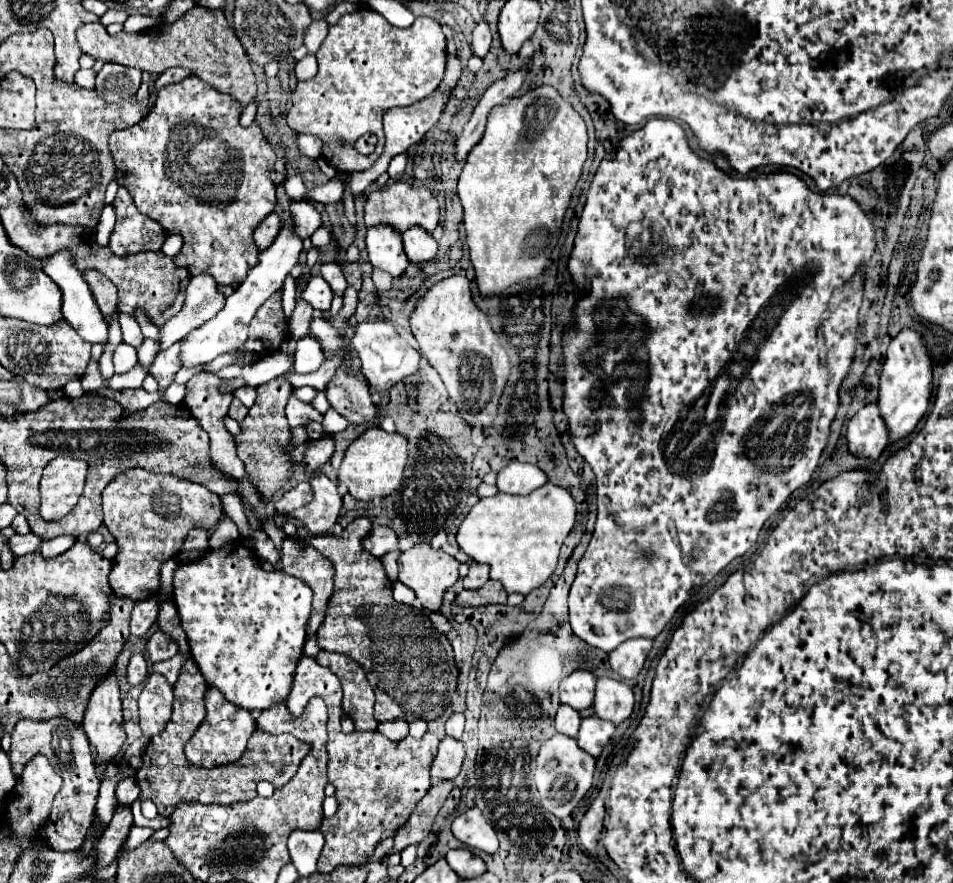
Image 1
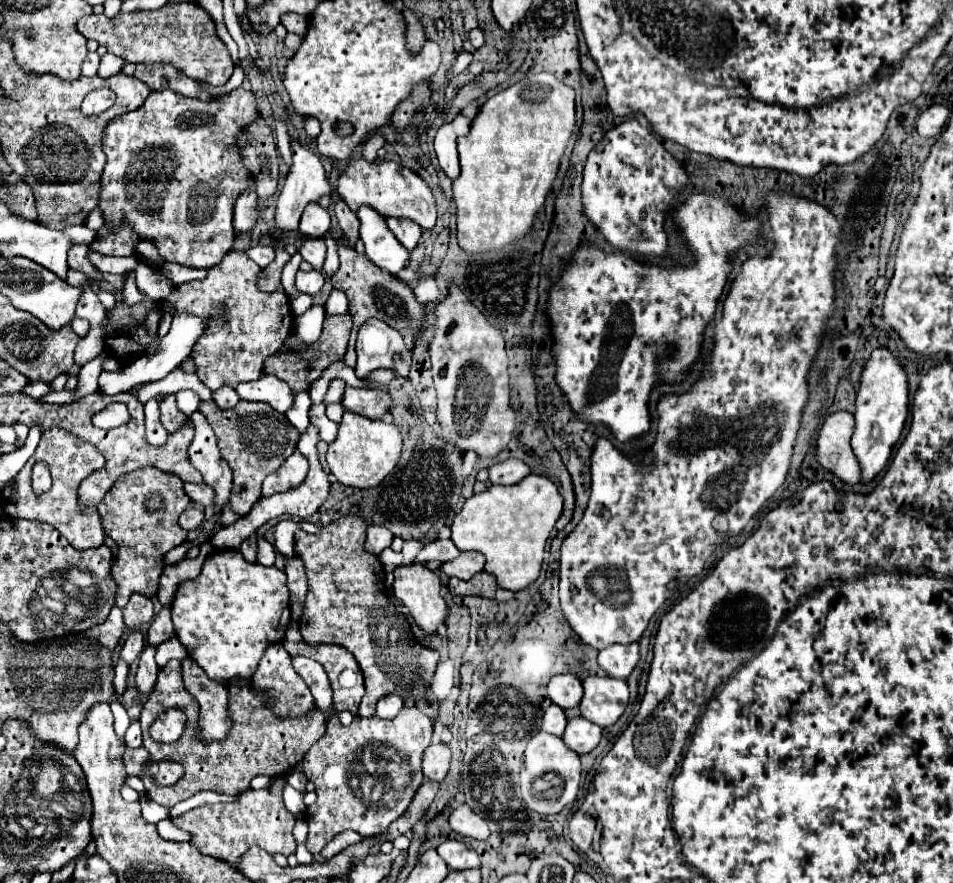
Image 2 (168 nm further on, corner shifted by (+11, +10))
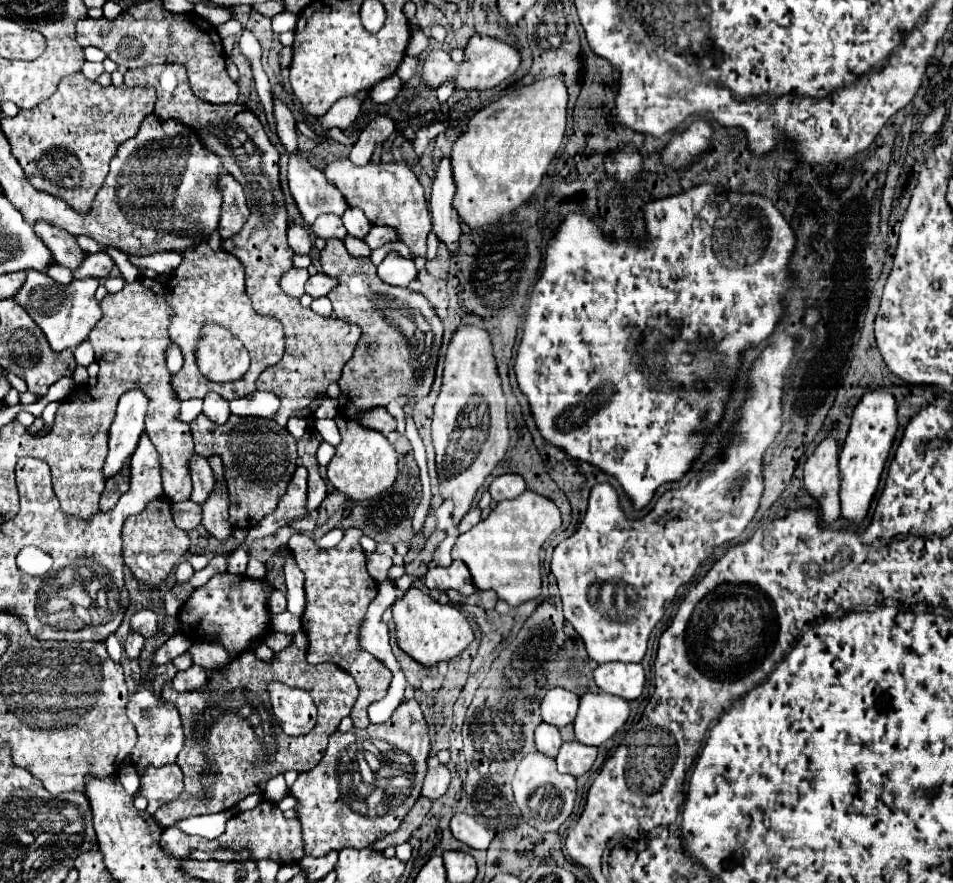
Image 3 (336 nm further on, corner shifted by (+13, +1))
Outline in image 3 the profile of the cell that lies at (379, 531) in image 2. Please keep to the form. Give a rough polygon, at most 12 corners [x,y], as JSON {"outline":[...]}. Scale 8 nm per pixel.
{"outline":[[380,553],[368,555],[368,573],[374,581],[388,579],[392,559]]}

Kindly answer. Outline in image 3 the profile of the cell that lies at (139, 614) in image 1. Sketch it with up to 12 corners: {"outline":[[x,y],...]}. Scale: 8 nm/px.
{"outline":[[140,609],[130,619],[130,629],[146,639],[158,633],[158,617]]}

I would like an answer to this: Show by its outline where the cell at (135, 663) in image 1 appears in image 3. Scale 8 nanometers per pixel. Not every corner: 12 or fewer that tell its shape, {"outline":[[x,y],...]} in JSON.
{"outline":[[130,633],[124,651],[128,659],[138,659],[144,637]]}

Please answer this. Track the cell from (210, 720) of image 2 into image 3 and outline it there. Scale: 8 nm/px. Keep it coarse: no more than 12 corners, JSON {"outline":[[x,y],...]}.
{"outline":[[196,663],[172,679],[176,691],[198,691],[208,683],[208,671]]}

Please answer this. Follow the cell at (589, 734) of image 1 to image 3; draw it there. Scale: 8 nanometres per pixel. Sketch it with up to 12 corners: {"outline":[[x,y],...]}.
{"outline":[[562,743],[558,771],[580,777],[594,765],[598,747]]}

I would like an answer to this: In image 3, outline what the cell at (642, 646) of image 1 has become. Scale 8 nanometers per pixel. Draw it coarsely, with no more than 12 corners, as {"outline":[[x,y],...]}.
{"outline":[[602,663],[604,693],[634,701],[644,687],[640,663]]}

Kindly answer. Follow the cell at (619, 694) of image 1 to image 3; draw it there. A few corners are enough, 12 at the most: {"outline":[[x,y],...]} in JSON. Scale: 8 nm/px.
{"outline":[[584,693],[576,741],[602,745],[628,719],[626,699]]}

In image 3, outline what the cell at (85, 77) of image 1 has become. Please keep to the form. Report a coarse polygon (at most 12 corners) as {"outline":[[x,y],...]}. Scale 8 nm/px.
{"outline":[[84,63],[82,73],[96,81],[104,73],[102,63]]}

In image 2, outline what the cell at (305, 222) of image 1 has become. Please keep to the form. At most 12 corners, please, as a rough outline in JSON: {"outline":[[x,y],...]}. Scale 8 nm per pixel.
{"outline":[[308,206],[300,220],[304,236],[322,238],[330,228],[330,212]]}

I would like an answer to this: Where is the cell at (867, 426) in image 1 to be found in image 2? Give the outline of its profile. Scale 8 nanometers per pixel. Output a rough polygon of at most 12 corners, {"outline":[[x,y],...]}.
{"outline":[[830,414],[816,446],[818,464],[848,486],[860,482],[850,448],[852,414]]}

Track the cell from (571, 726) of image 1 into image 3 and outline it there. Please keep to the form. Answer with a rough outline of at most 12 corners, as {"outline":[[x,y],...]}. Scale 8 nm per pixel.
{"outline":[[540,723],[536,727],[536,749],[556,757],[562,745],[558,727]]}

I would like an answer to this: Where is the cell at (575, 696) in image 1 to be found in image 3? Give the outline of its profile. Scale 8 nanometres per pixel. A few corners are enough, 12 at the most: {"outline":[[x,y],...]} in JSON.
{"outline":[[550,689],[542,699],[542,719],[556,727],[570,725],[578,695]]}

